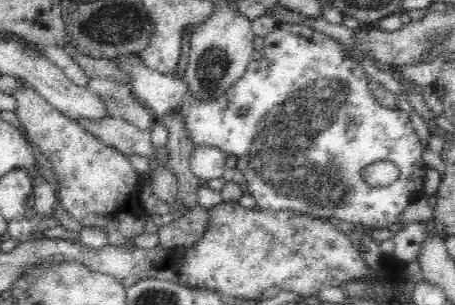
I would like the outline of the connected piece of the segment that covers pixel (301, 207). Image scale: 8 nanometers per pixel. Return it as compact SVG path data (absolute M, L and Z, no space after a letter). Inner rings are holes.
M279 24L272 31L264 37L264 50L259 56L256 56L249 62L249 67L245 74L227 92L223 94L215 94L215 96L207 96L207 98L195 98L188 89L187 81L184 78L176 78L172 74L159 73L150 70L146 64L139 58L137 53L129 53L126 55L118 56L118 64L121 67L121 71L125 71L130 77L130 87L132 88L132 94L139 100L139 102L145 102L153 112L156 119L163 115L168 115L171 111L179 111L181 117L183 117L183 123L185 123L185 129L187 129L187 137L191 139L193 146L195 145L207 145L215 146L225 154L234 154L238 160L236 163L237 171L241 171L244 176L244 184L247 185L248 192L254 199L255 206L262 209L269 209L270 211L278 211L289 209L291 211L321 217L324 219L345 222L353 222L357 230L366 232L372 231L375 228L387 228L387 226L393 222L396 222L398 216L403 212L403 208L413 202L419 195L423 193L423 182L426 170L429 168L423 163L421 154L423 147L419 143L419 137L413 126L411 125L411 119L406 112L403 112L399 108L387 108L381 106L375 97L368 89L369 78L365 75L363 67L347 55L347 50L342 44L339 44L334 38L323 34L322 32L313 30L305 24ZM239 108L247 108L248 113L246 115L239 115ZM378 160L389 160L397 166L399 169L399 178L389 184L389 186L381 186L381 188L373 188L369 186L362 177L362 170L364 166L371 164Z

